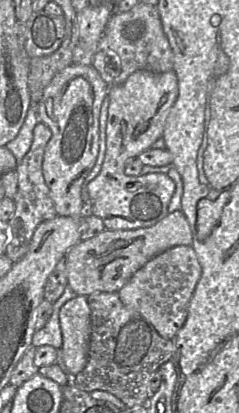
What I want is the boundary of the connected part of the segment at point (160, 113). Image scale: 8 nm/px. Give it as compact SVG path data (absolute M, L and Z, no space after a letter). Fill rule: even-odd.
M138 70L123 83L110 85L105 157L98 175L87 186L82 185L85 211L100 218L107 230L149 227L169 213L168 205L175 191L175 182L164 173L127 176L124 168L128 160L162 140L168 114L177 96L178 80L173 71Z

